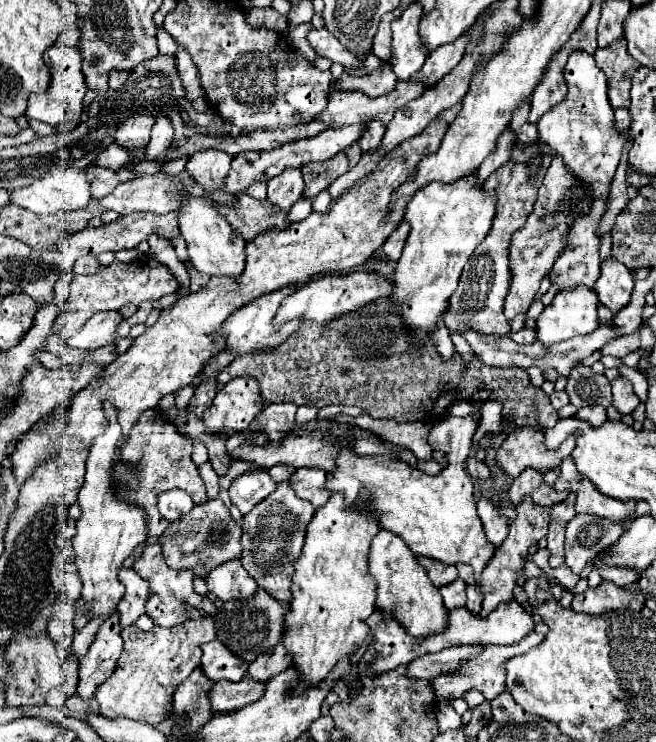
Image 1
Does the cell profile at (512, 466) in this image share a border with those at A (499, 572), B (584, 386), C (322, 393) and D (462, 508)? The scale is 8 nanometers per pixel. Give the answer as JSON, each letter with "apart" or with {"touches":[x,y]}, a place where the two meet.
{"A":"apart","B":"apart","C":{"touches":[530,425]},"D":"apart"}

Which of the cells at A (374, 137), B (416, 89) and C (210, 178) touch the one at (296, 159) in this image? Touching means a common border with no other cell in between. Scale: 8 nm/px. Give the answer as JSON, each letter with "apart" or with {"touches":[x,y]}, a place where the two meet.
{"A":{"touches":[363,132]},"B":{"touches":[347,125]},"C":{"touches":[226,177]}}

